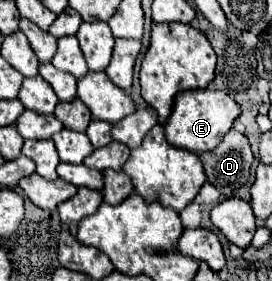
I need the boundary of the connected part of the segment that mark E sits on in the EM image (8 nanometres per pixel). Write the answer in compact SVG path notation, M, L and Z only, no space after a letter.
M202 88L202 90L184 90L176 94L172 112L168 120L164 122L166 138L172 146L184 148L196 154L202 154L206 150L214 150L222 136L232 128L234 118L240 114L240 106L224 92Z

